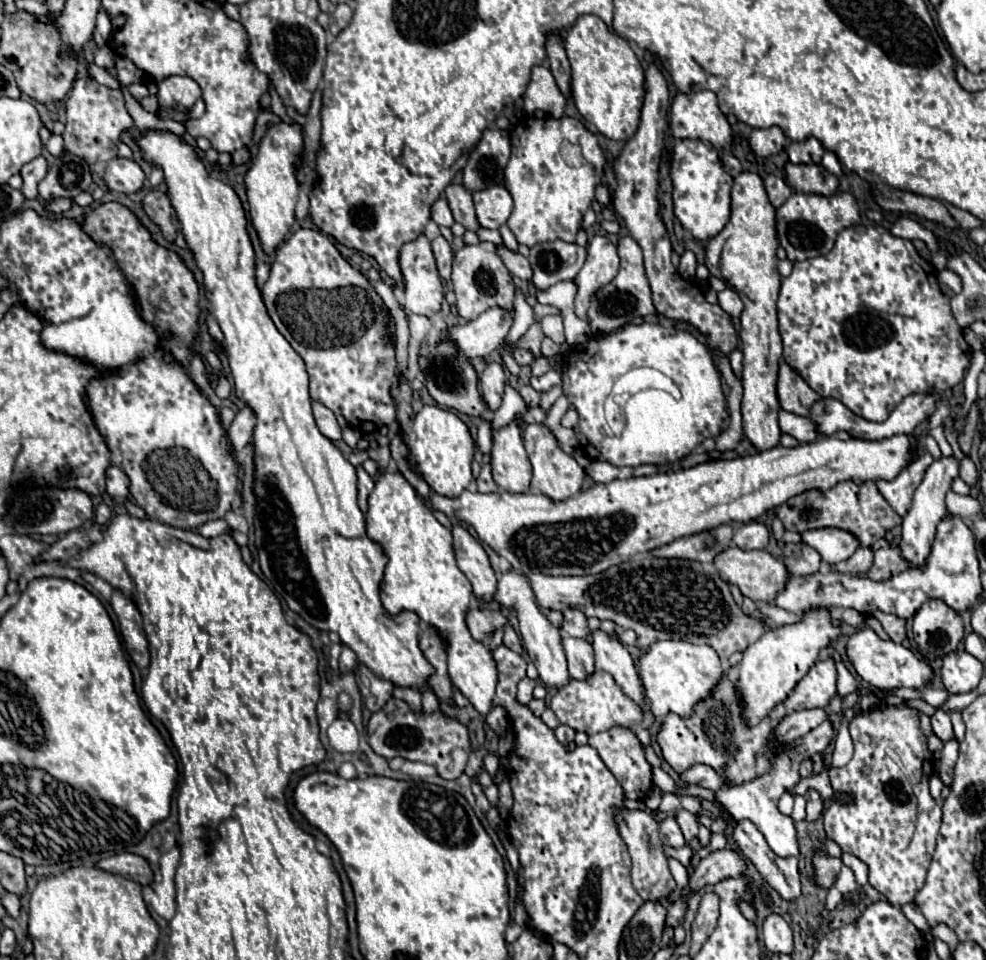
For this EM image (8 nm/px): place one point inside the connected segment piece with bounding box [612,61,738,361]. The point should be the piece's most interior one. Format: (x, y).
(636, 170)

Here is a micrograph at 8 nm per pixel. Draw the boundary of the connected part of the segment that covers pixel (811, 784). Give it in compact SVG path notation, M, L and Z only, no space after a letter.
M823 769L819 774L812 774L807 778L802 778L800 782L789 792L793 795L804 796L805 793L810 790L817 790L824 802L833 802L833 789L830 783L829 774L827 769Z

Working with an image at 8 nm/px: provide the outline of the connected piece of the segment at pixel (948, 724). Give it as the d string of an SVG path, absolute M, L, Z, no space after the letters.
M936 711L932 717L932 731L942 739L942 741L950 741L954 739L954 731L952 731L952 721L950 715L944 711Z

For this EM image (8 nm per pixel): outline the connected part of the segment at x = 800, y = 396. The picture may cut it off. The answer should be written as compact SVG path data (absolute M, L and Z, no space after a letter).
M780 361L778 373L778 401L780 407L794 415L808 415L810 405L818 399L818 393L806 385L806 381L786 363Z

